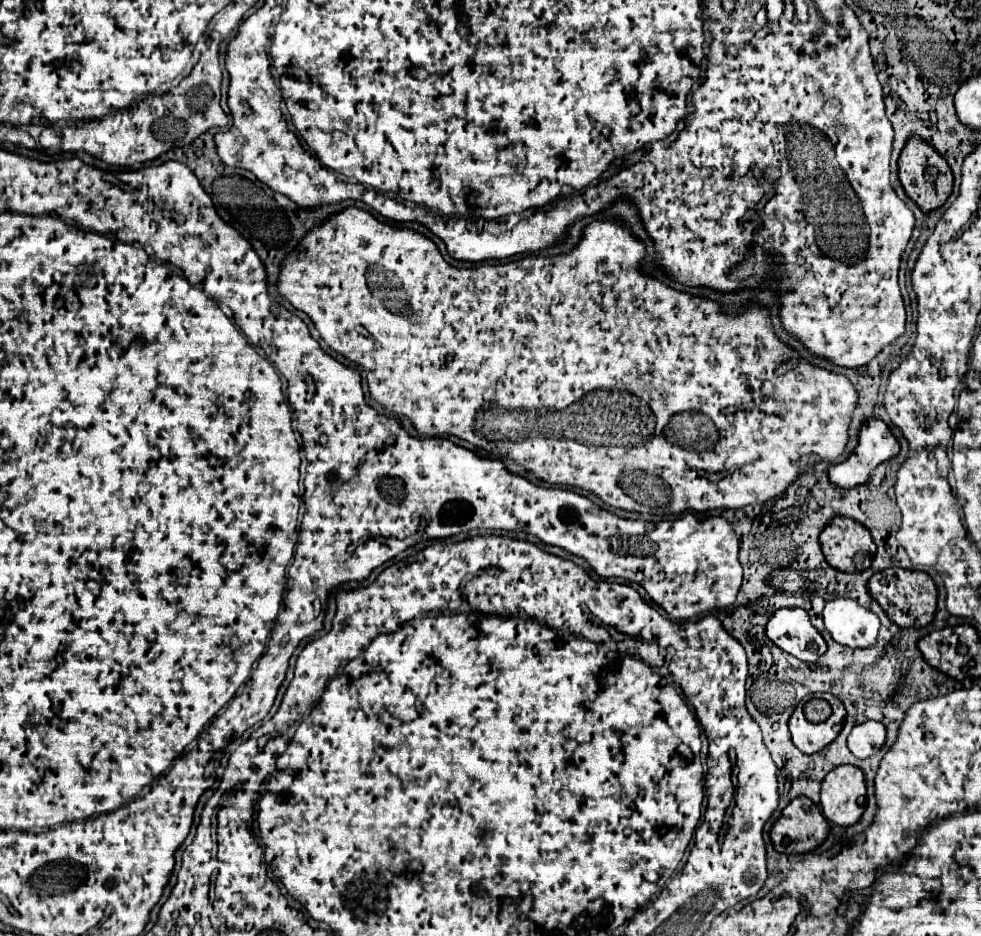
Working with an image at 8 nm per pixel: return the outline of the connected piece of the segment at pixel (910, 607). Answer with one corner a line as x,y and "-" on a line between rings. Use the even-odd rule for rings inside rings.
888,568
882,574
876,574
868,582
870,596
882,606
888,618
900,628
926,628
936,612
936,584
926,572

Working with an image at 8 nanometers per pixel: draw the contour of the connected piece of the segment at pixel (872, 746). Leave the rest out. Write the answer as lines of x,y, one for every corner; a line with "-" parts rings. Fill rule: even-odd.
864,722
852,728
848,736
848,748
856,758
870,758
886,742
886,728
880,722

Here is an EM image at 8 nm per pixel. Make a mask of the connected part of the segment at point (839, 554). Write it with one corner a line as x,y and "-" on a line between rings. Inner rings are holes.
832,518
820,534
820,544
828,564
850,574
868,570
876,554
870,532
850,518

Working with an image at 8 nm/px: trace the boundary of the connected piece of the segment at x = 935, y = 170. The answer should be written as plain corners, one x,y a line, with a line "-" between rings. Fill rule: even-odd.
914,138
908,140
908,144
904,146
902,154
900,154
900,182
906,190
906,194
918,204
918,208
928,214
932,210
938,210
948,196
952,194
952,172
950,166
946,164
946,160
934,150
930,148
926,142

